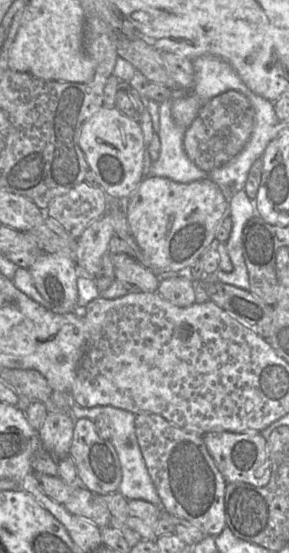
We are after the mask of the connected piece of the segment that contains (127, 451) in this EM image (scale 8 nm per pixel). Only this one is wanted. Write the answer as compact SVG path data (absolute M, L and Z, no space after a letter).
M74 405L72 409L73 418L88 418L92 421L100 415L105 415L111 422L110 442L114 446L121 465L122 481L118 493L125 496L128 500L144 500L156 505L162 510L162 502L148 473L144 458L142 456L135 431L136 415L124 409L113 406L96 406L92 408L82 408Z

